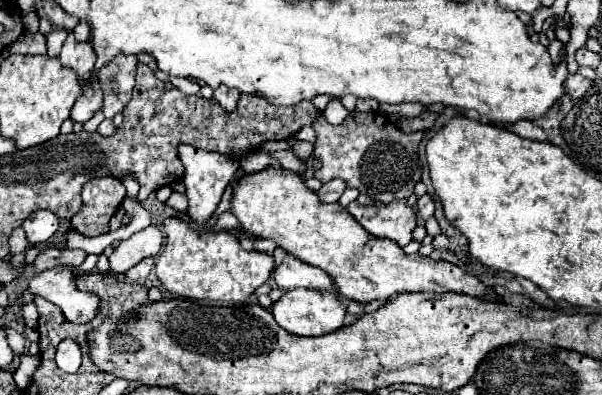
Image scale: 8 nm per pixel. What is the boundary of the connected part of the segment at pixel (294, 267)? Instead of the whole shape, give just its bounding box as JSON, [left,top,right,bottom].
[275,255,337,291]

